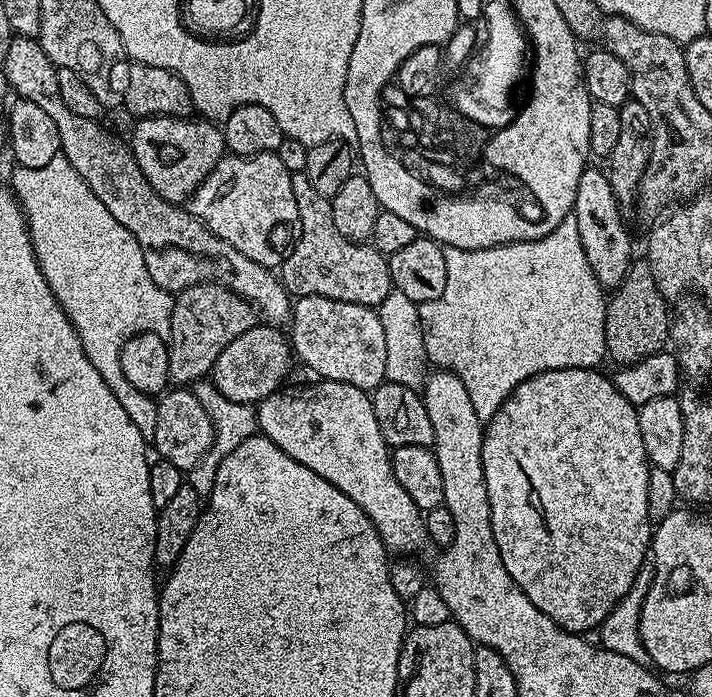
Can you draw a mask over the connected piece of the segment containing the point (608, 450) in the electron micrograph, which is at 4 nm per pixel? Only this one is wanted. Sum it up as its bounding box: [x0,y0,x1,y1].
[482,368,654,634]

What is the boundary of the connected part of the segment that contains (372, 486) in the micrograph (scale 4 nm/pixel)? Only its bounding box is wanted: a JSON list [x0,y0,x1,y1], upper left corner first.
[259,379,425,554]

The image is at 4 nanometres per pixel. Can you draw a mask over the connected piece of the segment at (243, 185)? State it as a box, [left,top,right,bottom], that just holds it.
[190,152,298,269]

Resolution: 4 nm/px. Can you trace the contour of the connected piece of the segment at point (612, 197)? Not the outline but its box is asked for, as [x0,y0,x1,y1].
[571,166,634,290]

